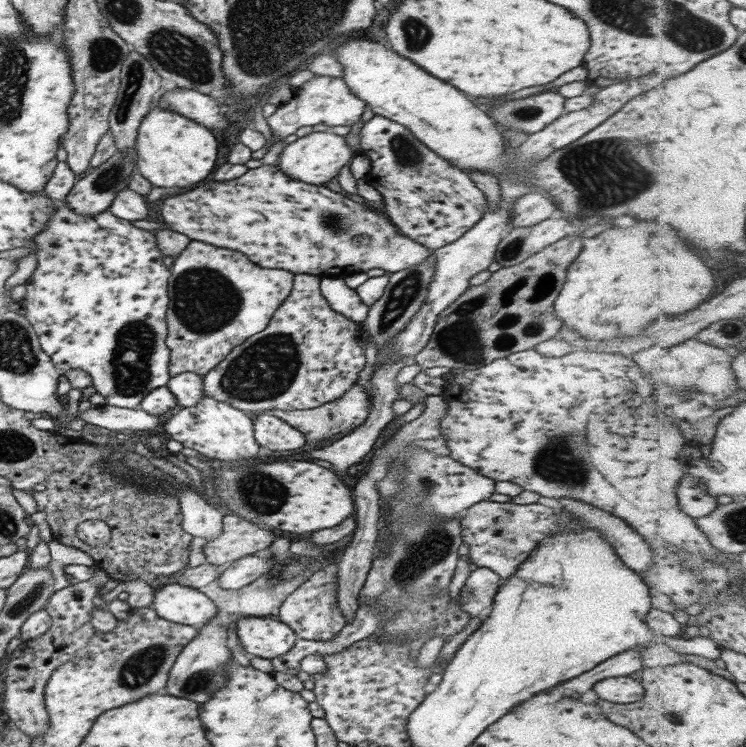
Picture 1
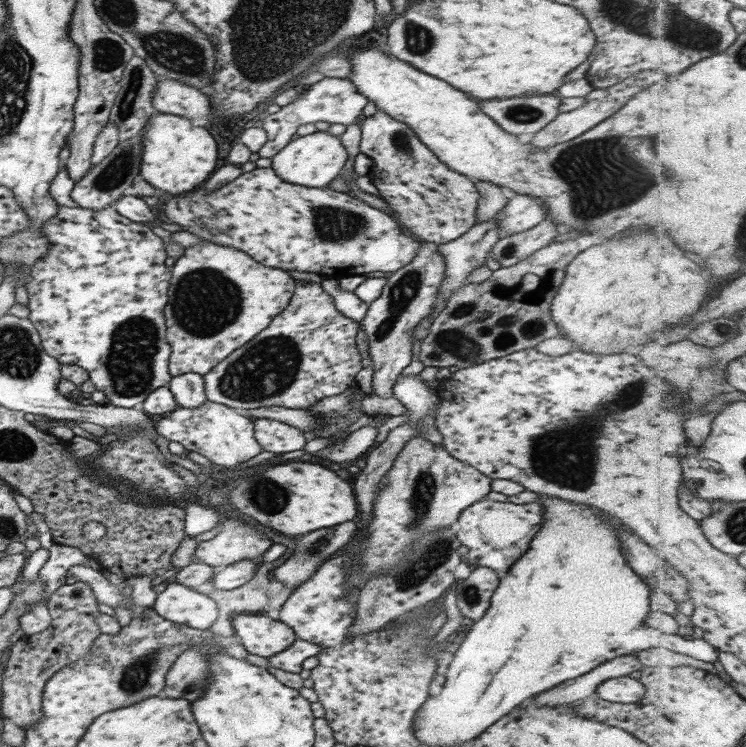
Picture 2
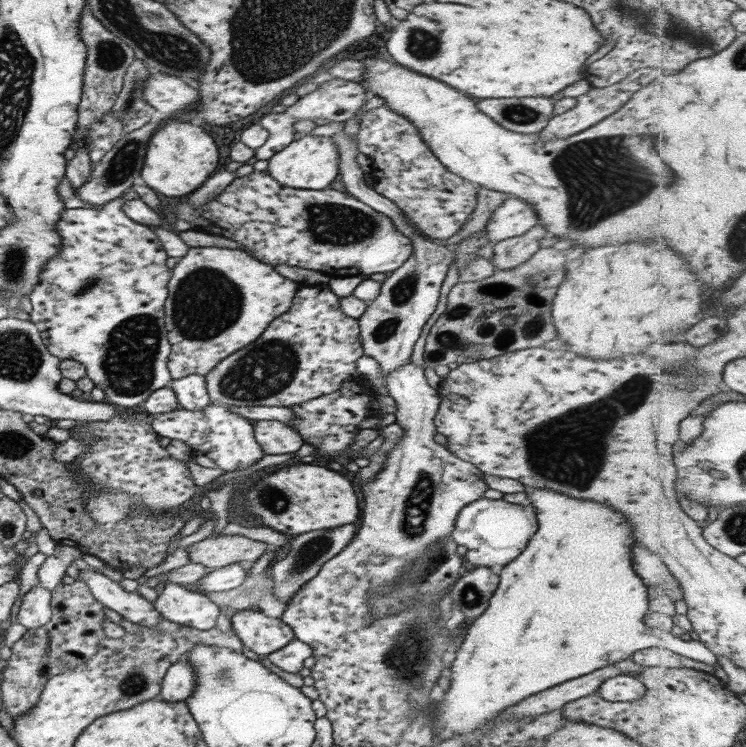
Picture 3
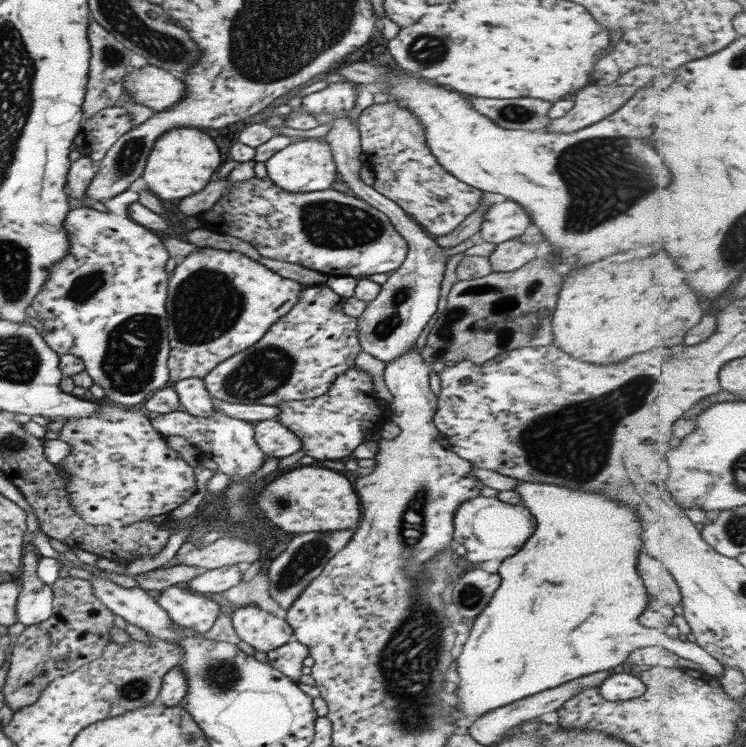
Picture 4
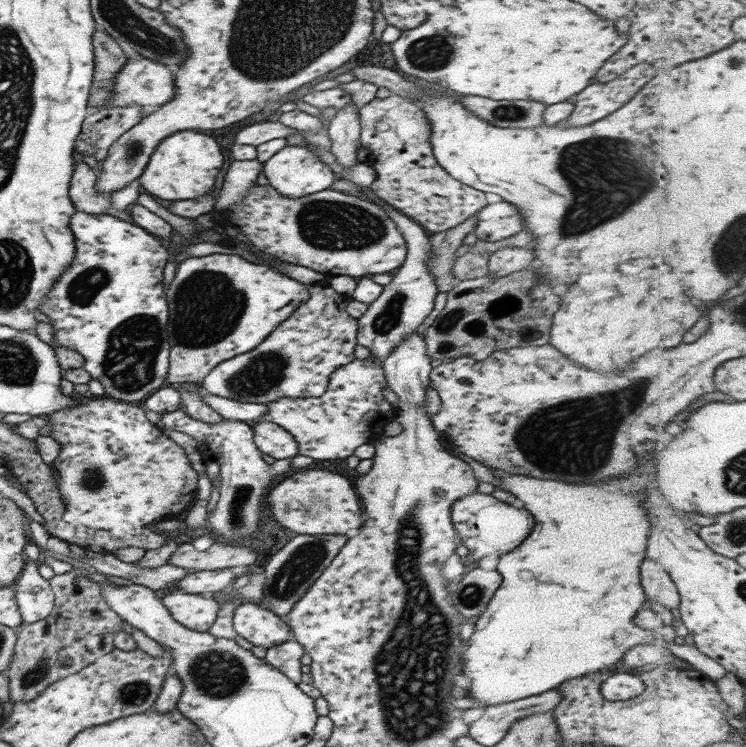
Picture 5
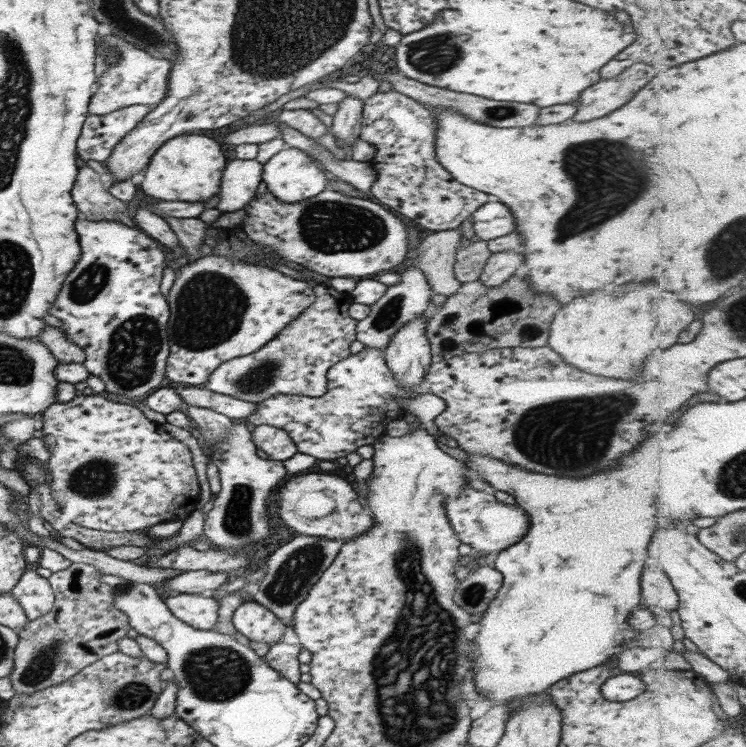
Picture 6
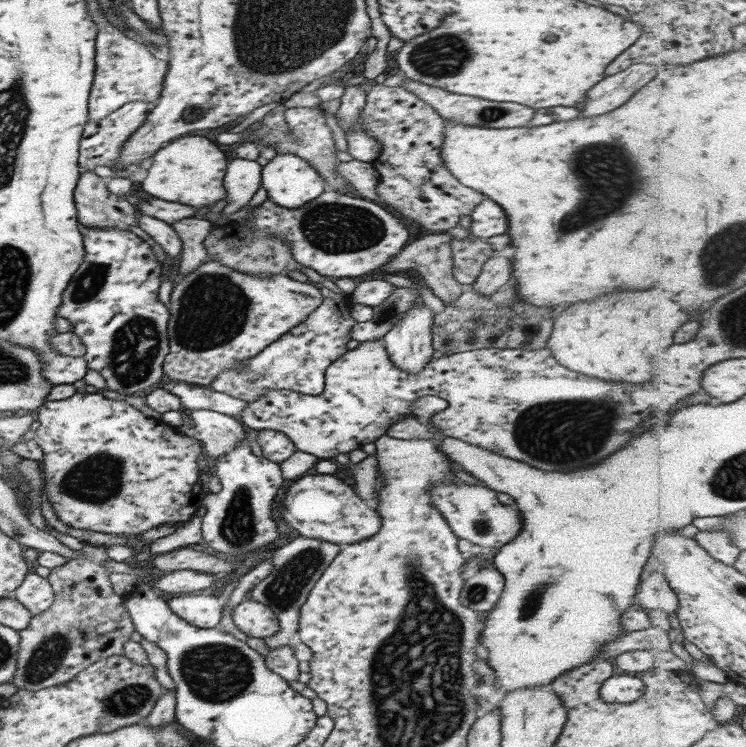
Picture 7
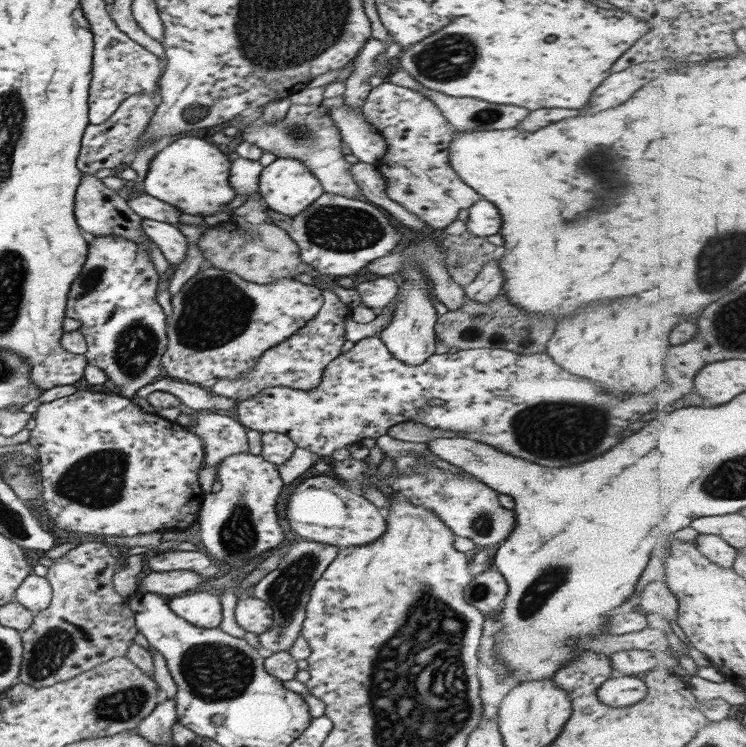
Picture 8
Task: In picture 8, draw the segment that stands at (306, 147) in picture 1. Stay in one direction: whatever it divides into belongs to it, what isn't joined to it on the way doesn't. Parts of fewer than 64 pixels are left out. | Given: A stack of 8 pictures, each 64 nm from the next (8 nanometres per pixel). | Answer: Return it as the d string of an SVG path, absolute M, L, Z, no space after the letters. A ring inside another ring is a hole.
M276 157L274 162L263 167L259 178L259 190L266 206L281 215L296 216L309 207L321 194L322 183L308 170L301 160Z

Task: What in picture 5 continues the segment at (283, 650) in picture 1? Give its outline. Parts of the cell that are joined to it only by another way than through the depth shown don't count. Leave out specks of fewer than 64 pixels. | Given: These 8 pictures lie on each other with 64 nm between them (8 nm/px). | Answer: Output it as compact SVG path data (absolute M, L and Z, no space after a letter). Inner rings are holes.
M253 602L242 603L234 610L233 627L238 636L267 649L288 640L291 630L285 619Z

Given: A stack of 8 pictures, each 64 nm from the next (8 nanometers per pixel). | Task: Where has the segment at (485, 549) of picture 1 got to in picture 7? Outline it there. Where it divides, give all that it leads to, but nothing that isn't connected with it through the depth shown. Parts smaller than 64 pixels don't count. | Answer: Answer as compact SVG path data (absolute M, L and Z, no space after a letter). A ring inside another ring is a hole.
M447 477L422 494L427 496L425 503L434 506L442 514L458 539L468 540L482 548L502 549L518 537L523 527L520 512L512 506L500 504L496 498L497 493L482 483L469 486L456 478Z

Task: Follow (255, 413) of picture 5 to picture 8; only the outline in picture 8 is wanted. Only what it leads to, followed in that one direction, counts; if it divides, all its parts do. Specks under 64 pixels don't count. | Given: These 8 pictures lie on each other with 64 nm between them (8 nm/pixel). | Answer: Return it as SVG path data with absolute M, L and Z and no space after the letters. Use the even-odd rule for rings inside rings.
M171 377L158 378L154 382L147 384L137 390L136 395L147 398L150 393L162 391L169 392L181 400L190 411L197 412L204 409L210 410L230 410L234 408L239 401L231 398L215 395L214 393L204 390L204 387L193 385L186 381L178 381Z

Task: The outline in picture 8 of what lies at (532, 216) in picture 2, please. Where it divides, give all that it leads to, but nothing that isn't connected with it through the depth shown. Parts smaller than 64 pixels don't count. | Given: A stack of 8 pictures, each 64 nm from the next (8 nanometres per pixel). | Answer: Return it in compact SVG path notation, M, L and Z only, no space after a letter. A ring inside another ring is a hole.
M484 198L473 204L469 210L467 231L480 237L492 236L501 231L501 214L498 207Z

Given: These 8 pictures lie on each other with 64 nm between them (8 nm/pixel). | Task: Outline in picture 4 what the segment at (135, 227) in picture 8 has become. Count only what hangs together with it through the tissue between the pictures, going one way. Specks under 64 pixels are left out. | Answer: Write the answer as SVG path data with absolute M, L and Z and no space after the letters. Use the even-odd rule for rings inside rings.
M85 154L71 162L67 174L68 194L70 197L83 200L85 204L82 207L88 207L93 203L91 198L87 197L86 189L92 182L96 171L97 163Z

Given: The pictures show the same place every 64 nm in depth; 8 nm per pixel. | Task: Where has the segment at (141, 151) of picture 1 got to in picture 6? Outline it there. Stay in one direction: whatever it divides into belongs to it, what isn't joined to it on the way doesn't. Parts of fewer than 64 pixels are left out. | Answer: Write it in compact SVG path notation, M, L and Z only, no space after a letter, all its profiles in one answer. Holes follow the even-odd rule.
M190 133L176 136L162 144L151 156L145 168L141 188L154 200L206 203L212 196L219 196L220 178L223 175L220 168L225 166L226 157L222 153L222 145L216 140Z

